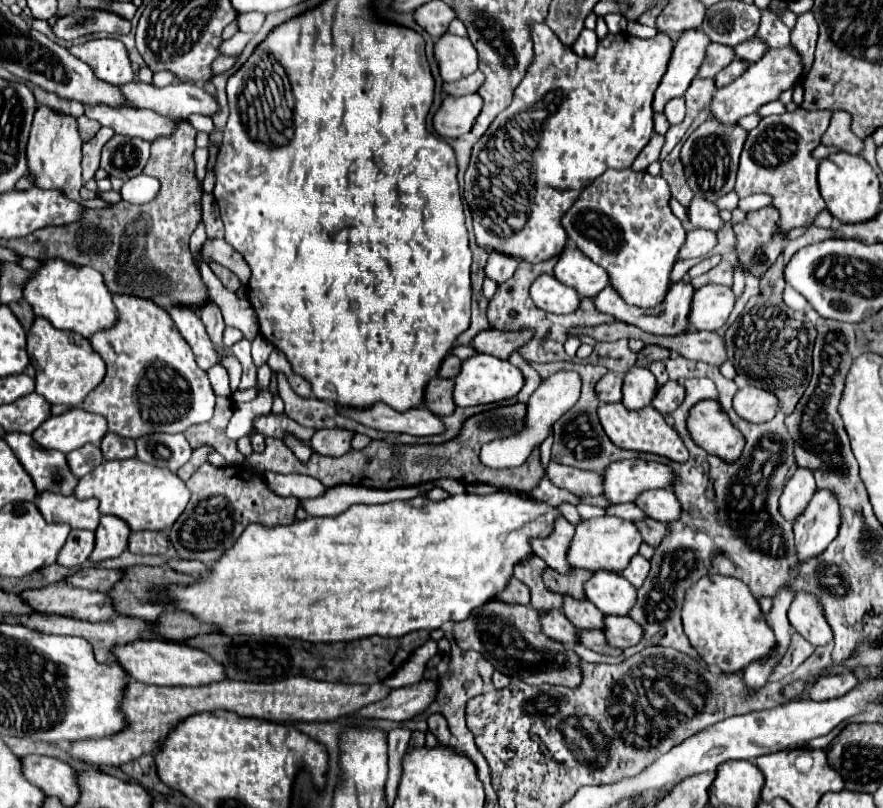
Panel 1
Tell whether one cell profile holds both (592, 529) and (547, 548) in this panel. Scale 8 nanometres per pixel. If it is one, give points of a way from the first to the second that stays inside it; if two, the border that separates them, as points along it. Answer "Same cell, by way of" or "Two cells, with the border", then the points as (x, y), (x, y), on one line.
Two cells, with the border (574, 569), (571, 566), (571, 564), (569, 564), (567, 554), (576, 527)

